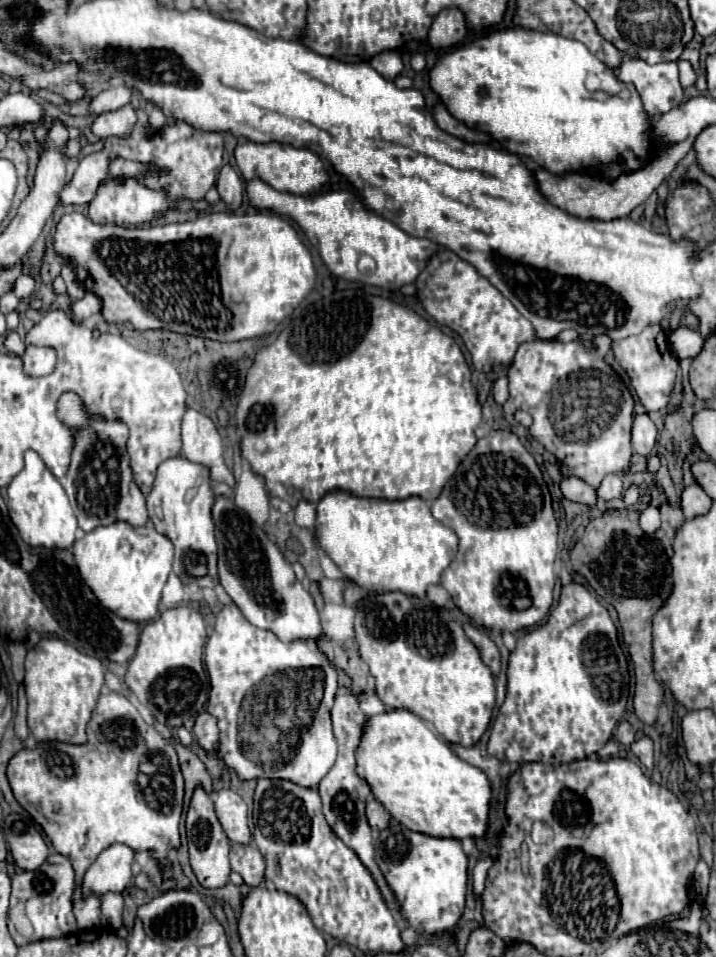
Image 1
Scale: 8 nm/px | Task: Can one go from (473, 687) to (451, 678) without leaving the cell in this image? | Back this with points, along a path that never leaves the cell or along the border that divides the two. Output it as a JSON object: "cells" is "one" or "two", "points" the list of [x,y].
{"cells":"one","points":[[461,680]]}

